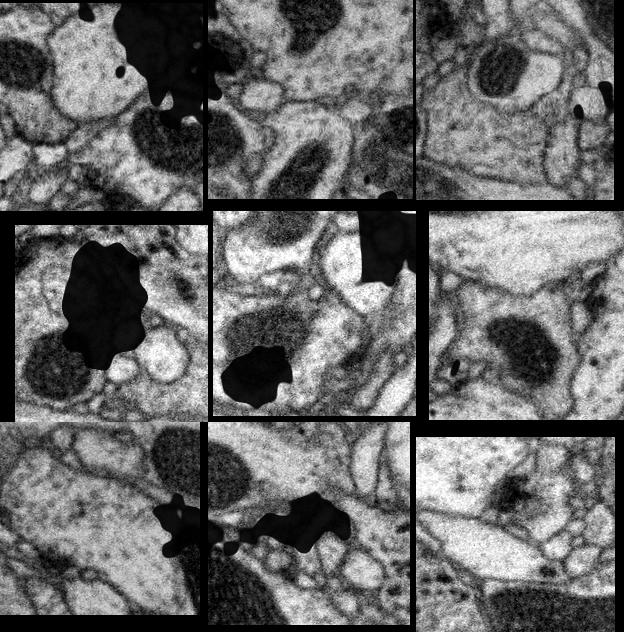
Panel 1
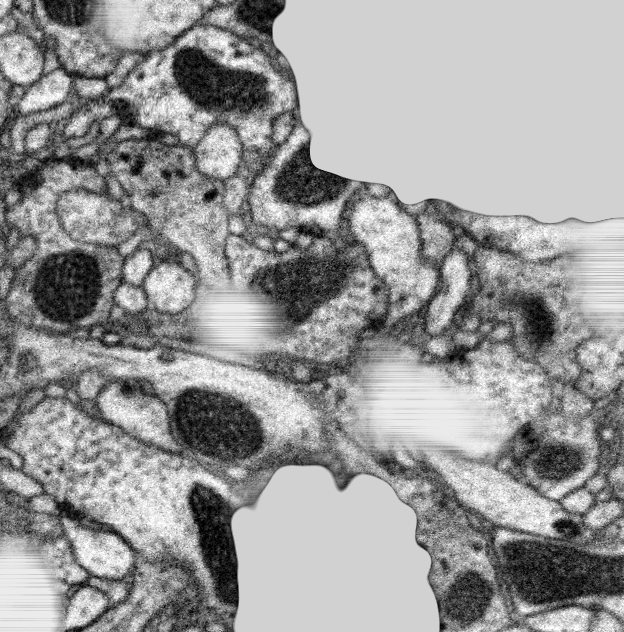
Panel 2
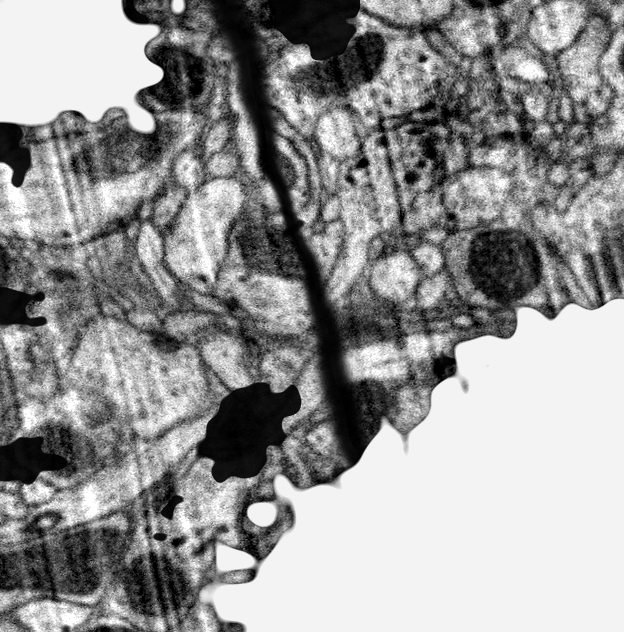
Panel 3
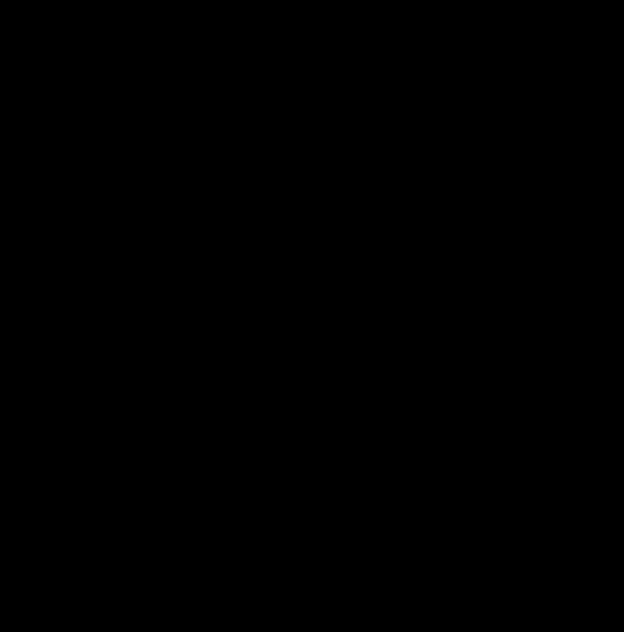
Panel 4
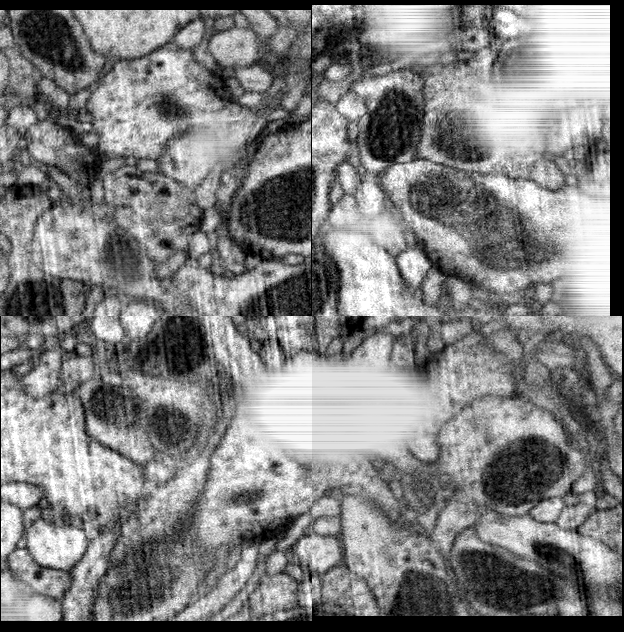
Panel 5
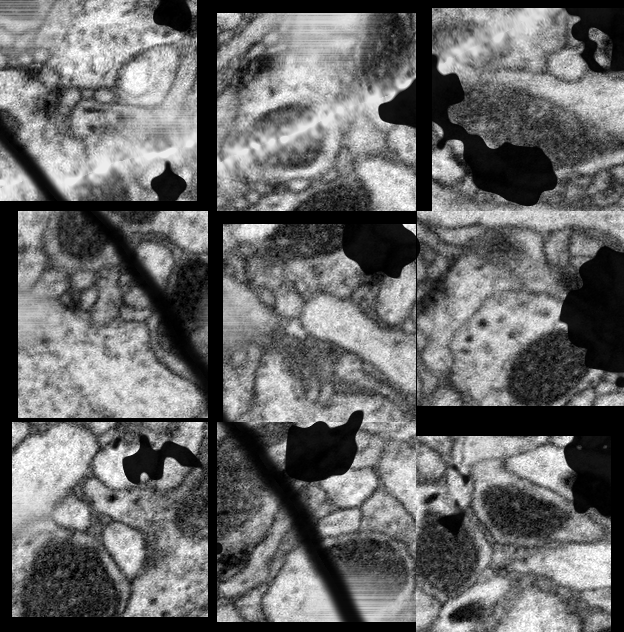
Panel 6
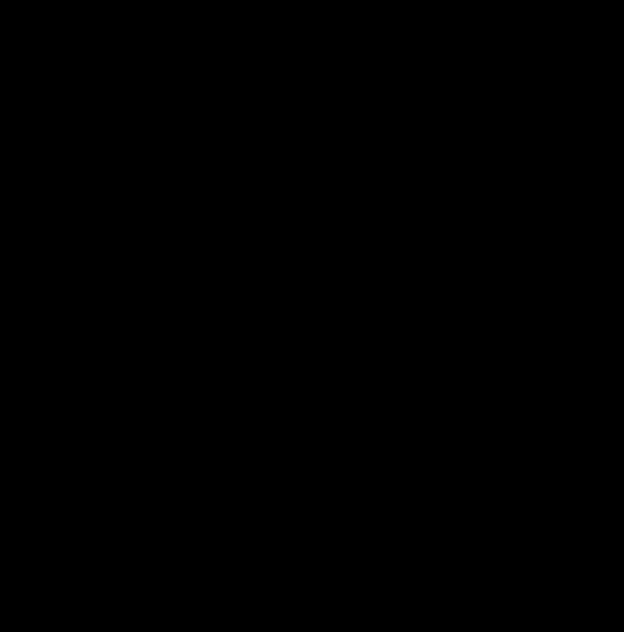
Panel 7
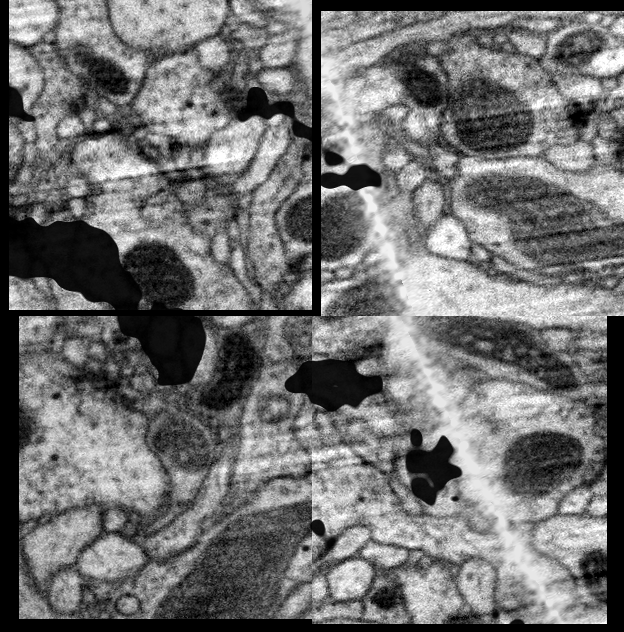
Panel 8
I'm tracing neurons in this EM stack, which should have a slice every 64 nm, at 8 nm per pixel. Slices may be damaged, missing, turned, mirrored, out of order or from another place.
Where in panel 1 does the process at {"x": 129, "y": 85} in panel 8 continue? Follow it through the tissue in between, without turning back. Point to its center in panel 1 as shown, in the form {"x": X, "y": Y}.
{"x": 11, "y": 47}

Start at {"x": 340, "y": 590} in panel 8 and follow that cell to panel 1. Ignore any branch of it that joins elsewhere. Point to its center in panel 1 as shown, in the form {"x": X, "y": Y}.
{"x": 358, "y": 571}

